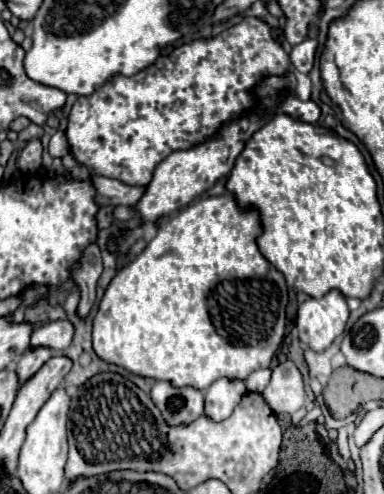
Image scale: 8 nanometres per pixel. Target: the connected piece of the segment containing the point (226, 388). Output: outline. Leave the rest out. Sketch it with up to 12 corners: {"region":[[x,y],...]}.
{"region":[[218,379],[204,391],[204,413],[228,419],[244,393],[244,381]]}

